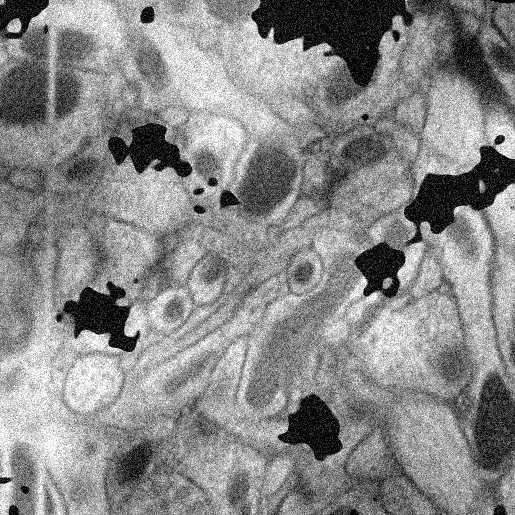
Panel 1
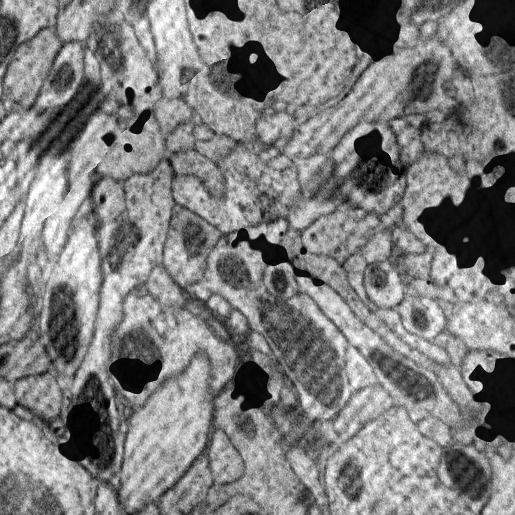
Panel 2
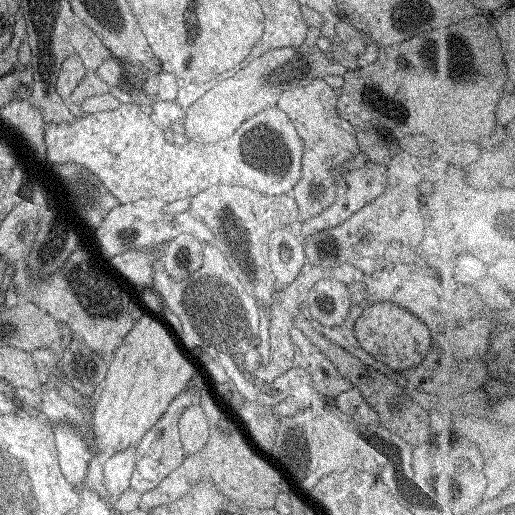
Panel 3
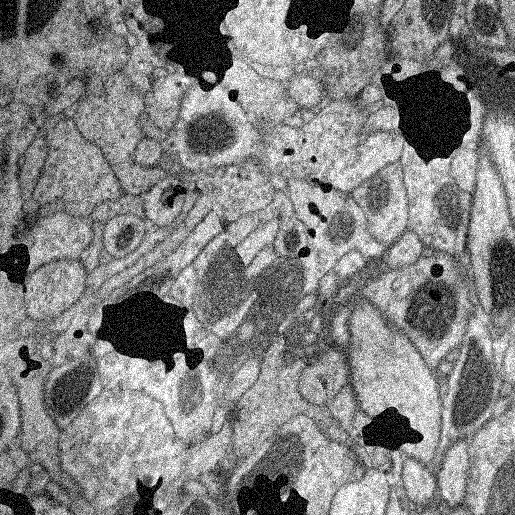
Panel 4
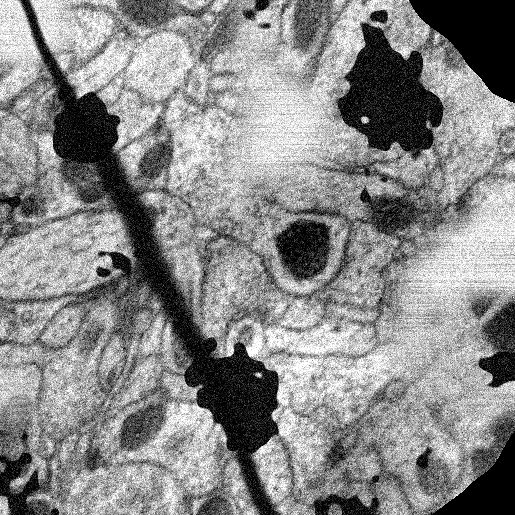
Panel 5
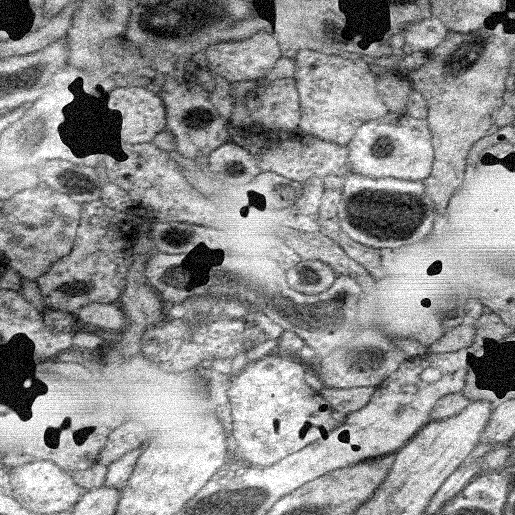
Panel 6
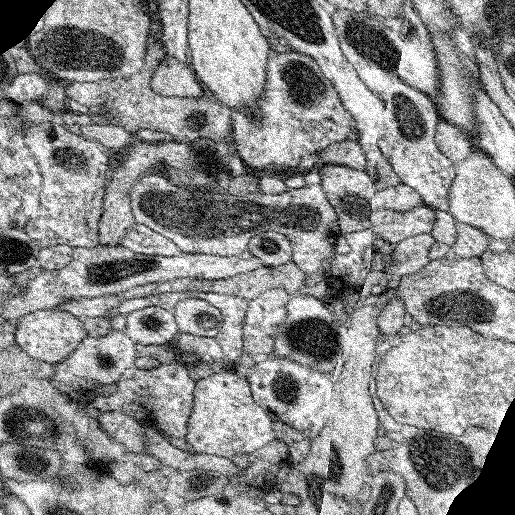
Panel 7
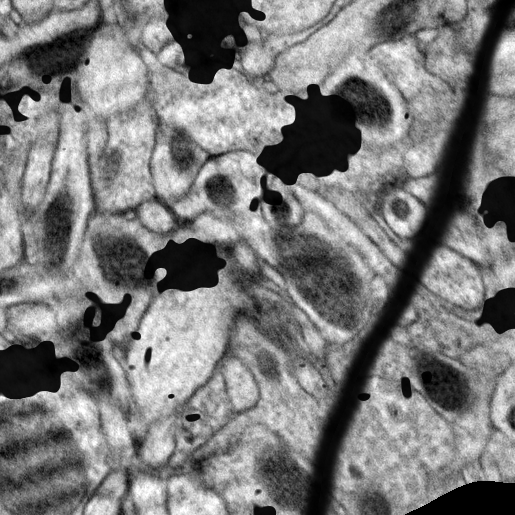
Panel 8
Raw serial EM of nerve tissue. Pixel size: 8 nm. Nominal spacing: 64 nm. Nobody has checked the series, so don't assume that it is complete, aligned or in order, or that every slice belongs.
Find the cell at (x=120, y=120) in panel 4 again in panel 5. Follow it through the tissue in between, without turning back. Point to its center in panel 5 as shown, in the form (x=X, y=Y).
(x=347, y=339)

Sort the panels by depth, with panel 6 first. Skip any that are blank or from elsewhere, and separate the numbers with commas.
6, 1, 7, 2, 4, 8, 5, 3

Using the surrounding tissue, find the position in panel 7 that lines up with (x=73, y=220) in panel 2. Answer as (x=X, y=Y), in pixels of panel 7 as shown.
(x=458, y=97)

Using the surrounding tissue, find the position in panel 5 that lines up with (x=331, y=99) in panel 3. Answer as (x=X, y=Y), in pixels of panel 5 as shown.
(x=391, y=258)

